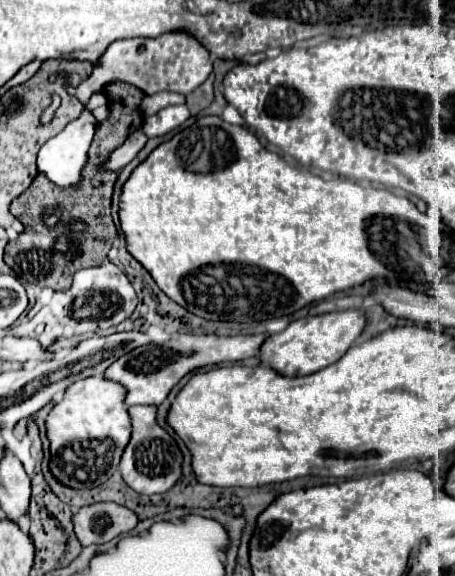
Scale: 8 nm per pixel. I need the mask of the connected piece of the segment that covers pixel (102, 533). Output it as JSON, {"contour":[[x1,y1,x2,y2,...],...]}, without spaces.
{"contour":[[96,503,82,507,74,517,74,533,82,547,108,543,114,537,128,533,136,527,138,517,116,503]]}

